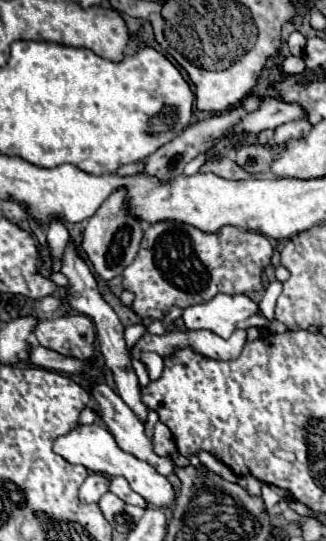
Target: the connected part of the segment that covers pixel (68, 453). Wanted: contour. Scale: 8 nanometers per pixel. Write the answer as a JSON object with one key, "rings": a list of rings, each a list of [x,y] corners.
{"rings":[[[99,423],[77,425],[67,435],[57,437],[57,441],[53,443],[53,451],[57,455],[61,455],[63,459],[67,459],[69,463],[83,465],[85,469],[89,469],[93,473],[101,473],[101,475],[109,475],[109,477],[113,477],[113,475],[125,477],[129,481],[129,485],[133,487],[133,491],[137,491],[147,503],[153,503],[157,507],[171,505],[171,501],[175,497],[171,483],[163,475],[159,475],[147,461],[141,461],[141,459],[133,457],[131,453],[125,453],[123,449],[119,449],[113,435]]]}

